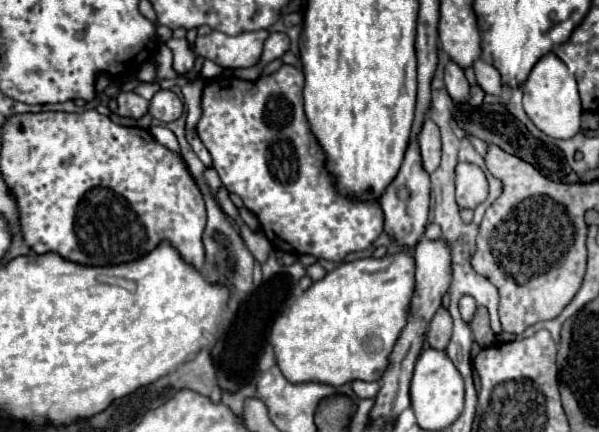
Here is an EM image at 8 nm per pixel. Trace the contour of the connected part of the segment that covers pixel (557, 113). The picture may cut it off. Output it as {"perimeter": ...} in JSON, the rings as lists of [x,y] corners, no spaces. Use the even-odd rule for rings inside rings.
{"perimeter":[[[546,53],[544,57],[540,57],[538,63],[532,67],[528,79],[522,83],[522,91],[524,91],[522,97],[524,111],[540,131],[544,131],[554,139],[570,139],[580,131],[582,107],[576,77],[568,71],[568,67],[560,57],[556,57],[554,53]]]}

